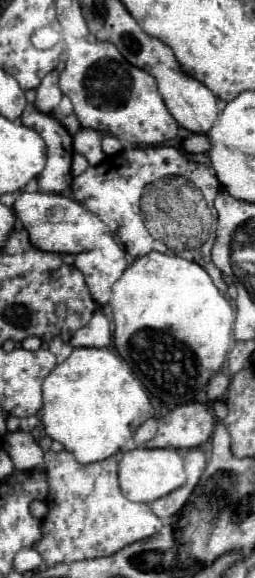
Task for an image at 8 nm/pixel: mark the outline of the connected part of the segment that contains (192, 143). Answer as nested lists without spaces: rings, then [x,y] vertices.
[[[193,135],[181,143],[181,149],[187,153],[205,153],[205,151],[209,151],[209,137],[207,135]]]

